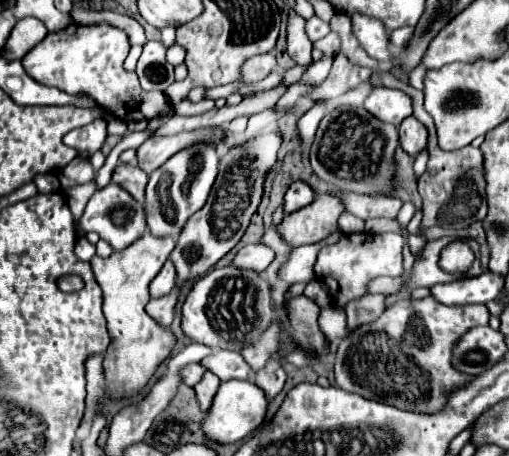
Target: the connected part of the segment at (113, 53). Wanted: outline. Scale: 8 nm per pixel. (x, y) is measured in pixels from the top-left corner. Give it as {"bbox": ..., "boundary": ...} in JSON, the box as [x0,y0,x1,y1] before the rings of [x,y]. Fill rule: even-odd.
{"bbox":[23,23,175,121],"boundary":[[[69,23],[63,31],[49,33],[23,57],[23,67],[31,79],[37,83],[57,87],[69,95],[87,93],[91,95],[103,111],[119,121],[153,121],[163,115],[175,113],[173,105],[167,101],[163,91],[145,91],[133,71],[125,71],[123,61],[129,53],[129,37],[119,27],[109,23],[95,25],[75,25]]]}

